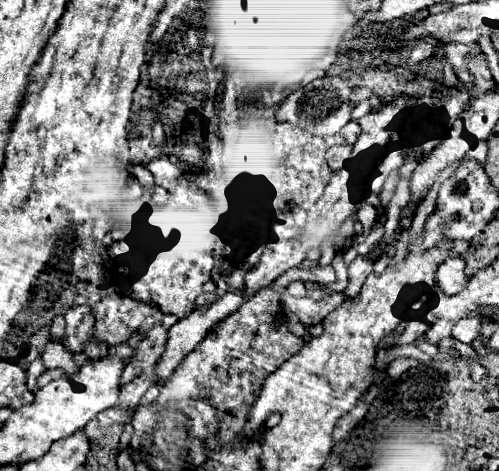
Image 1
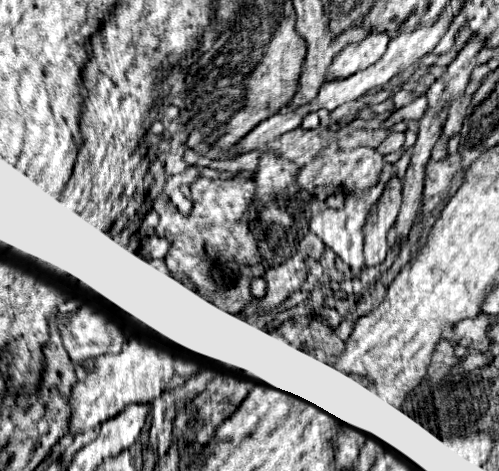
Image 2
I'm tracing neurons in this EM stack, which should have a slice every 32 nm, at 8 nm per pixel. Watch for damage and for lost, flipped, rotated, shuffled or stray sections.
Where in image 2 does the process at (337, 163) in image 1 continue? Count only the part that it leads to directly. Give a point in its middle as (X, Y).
(394, 142)

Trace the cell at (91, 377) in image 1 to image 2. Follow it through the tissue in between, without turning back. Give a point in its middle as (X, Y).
(146, 370)

